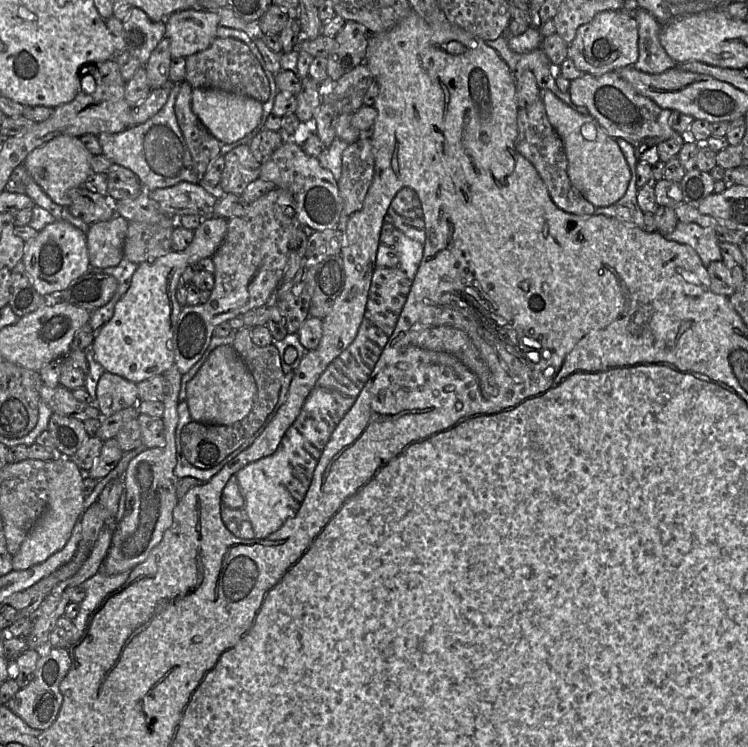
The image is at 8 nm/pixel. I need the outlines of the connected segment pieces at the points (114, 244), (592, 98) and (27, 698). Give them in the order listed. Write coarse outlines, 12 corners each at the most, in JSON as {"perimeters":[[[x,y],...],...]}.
{"perimeters":[[[116,214],[90,225],[90,266],[117,266],[128,221]],[[616,72],[570,82],[610,137],[634,147],[670,139],[672,110]],[[69,649],[39,658],[33,680],[6,706],[44,731],[63,702]]]}

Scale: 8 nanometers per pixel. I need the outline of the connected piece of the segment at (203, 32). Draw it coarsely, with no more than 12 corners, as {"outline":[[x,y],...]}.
{"outline":[[181,10],[165,20],[172,58],[217,38],[216,10]]}

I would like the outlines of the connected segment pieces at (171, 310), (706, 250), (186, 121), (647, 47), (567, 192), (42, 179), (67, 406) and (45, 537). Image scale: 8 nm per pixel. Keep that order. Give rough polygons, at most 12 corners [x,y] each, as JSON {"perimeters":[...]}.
{"perimeters":[[[172,250],[138,265],[94,359],[137,384],[173,365],[193,263]],[[678,221],[667,240],[692,247],[705,267],[723,259],[720,241],[696,223]],[[183,81],[175,102],[177,122],[203,176],[223,144],[193,112],[191,85]],[[637,8],[635,69],[660,74],[678,65],[659,41],[662,25]],[[542,97],[518,108],[516,150],[554,204],[575,215],[596,207],[570,182],[564,145]],[[60,135],[23,165],[51,200],[68,208],[68,191],[93,172],[79,137]],[[43,384],[40,400],[55,414],[82,422],[102,418],[94,404],[78,401],[62,385]],[[48,463],[47,507],[12,556],[13,570],[63,549],[83,511],[87,477]]]}

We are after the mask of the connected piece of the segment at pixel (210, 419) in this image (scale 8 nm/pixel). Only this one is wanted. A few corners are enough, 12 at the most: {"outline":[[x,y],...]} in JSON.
{"outline":[[231,345],[186,388],[192,419],[232,425],[252,410],[255,379]]}

